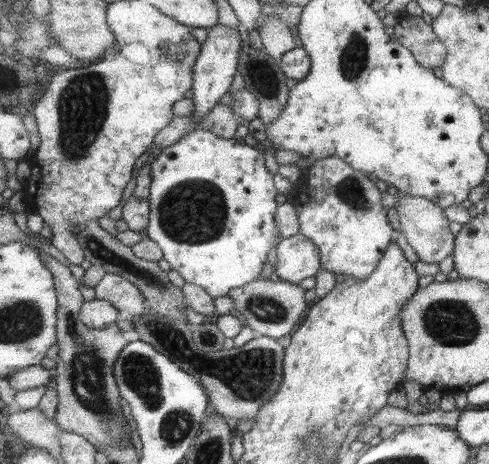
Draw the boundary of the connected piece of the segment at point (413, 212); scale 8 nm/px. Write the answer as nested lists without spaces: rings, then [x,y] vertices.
[[[398,192],[396,196],[397,212],[401,218],[403,233],[408,244],[415,250],[419,260],[427,263],[439,264],[443,262],[447,256],[454,254],[456,246],[456,236],[451,232],[449,226],[449,217],[446,215],[444,208],[437,203],[423,198],[421,196],[408,196]]]

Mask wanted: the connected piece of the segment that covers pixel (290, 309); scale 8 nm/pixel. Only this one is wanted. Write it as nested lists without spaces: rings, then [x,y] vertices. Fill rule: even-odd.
[[[259,278],[247,286],[233,290],[229,296],[235,299],[235,309],[245,316],[253,330],[274,339],[291,334],[309,306],[305,300],[305,290],[298,284],[283,280]]]

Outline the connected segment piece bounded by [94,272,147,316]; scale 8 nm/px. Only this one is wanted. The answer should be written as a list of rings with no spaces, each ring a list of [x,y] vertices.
[[[108,272],[101,283],[94,288],[94,292],[97,299],[108,300],[119,310],[126,310],[133,316],[147,313],[145,310],[146,297],[142,290],[119,274]]]

